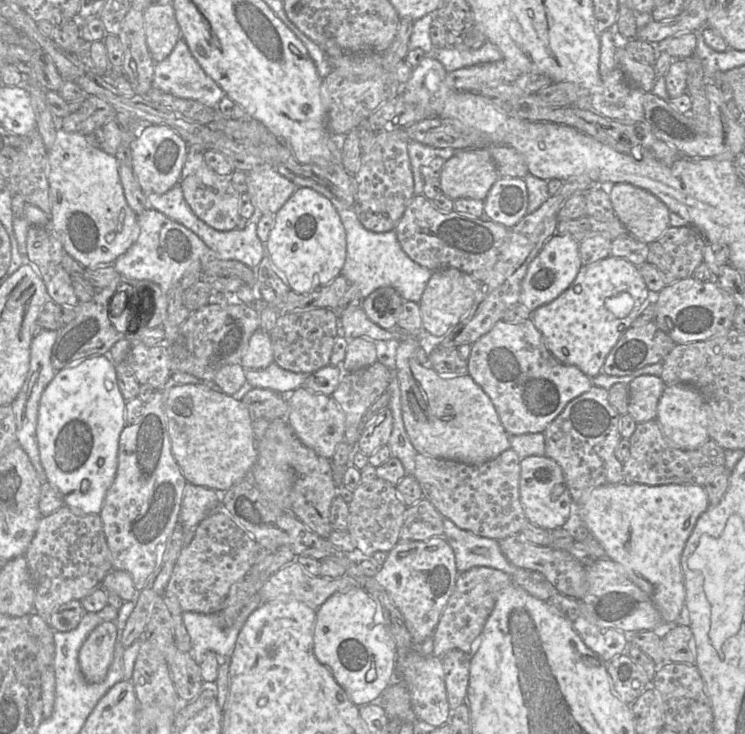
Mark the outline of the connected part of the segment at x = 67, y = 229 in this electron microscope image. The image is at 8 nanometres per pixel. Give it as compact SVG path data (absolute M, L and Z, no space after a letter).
M57 128L56 139L47 156L47 178L49 183L49 199L51 203L50 225L49 228L54 232L63 245L65 252L79 262L83 267L95 269L100 266L113 264L113 262L125 253L129 247L137 240L140 228L137 221L137 215L131 210L124 196L124 191L118 173L118 163L114 156L103 152L90 145L84 135L66 132Z

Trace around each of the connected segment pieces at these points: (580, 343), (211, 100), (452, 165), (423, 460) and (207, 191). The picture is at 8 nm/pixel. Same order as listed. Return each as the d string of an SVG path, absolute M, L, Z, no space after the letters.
M608 256L602 260L596 261L594 263L582 266L575 277L574 281L569 285L569 287L556 299L548 304L538 307L532 312L532 322L538 331L542 334L546 346L549 352L561 363L566 365L573 365L578 367L585 375L593 379L602 372L602 367L604 365L605 359L612 348L616 345L620 337L631 327L633 322L638 317L641 309L644 305L654 296L649 292L641 274L638 271L638 267L628 260L620 257Z
M182 37L167 58L155 62L152 87L209 107L216 107L226 95L204 72Z
M464 149L457 151L446 160L439 181L443 195L452 200L470 198L484 201L498 178L500 178L500 175L487 149Z
M512 448L481 465L417 453L413 476L420 484L423 498L442 516L475 535L501 540L519 534L529 523L520 501L520 462L521 458Z
M188 147L180 177L184 199L193 213L208 226L218 231L233 230L241 219L239 214L240 194L233 188L229 176L219 175L207 166L203 154L200 148Z

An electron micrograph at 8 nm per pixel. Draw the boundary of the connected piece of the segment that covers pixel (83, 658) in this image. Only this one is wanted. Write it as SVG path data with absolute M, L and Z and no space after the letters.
M115 622L99 624L86 638L78 654L80 671L88 682L104 680L114 658L117 638Z

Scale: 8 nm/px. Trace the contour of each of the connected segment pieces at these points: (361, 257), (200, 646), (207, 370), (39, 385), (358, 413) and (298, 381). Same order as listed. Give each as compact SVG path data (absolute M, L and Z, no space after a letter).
M276 165L274 168L279 174L290 180L297 188L308 187L323 195L336 209L345 229L347 244L346 260L341 275L351 285L358 287L360 300L364 300L374 290L380 287L390 286L396 289L405 301L420 302L433 271L419 265L403 251L394 229L383 233L376 233L366 229L358 219L352 205L347 205L326 187L310 178L293 174L283 165Z
M254 594L235 616L232 625L225 624L225 617L221 612L182 612L182 620L191 639L191 658L200 665L205 653L212 651L219 657L219 664L230 659L241 628L261 604L260 595Z
M213 292L209 304L192 312L179 327L177 339L168 345L172 374L184 372L201 380L214 381L223 366L241 364L249 339L259 328L260 314L254 304L228 303L222 295Z
M43 329L40 334L33 336L30 345L30 364L27 377L18 395L12 402L13 411L16 418L16 436L18 444L28 455L38 478L42 483L48 482L47 474L43 468L40 458L40 451L37 439L38 409L42 393L56 375L56 369L51 361L52 348L56 342L58 331Z
M379 361L363 369L343 373L332 397L345 414L344 435L348 444L358 442L363 416L386 392L392 376L392 371Z
M272 362L267 368L251 370L244 368L247 389L269 389L287 396L303 387L309 374L294 373Z

